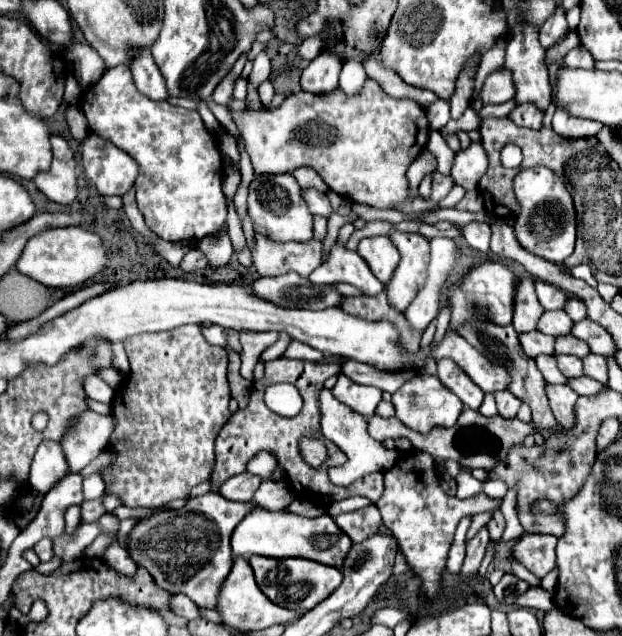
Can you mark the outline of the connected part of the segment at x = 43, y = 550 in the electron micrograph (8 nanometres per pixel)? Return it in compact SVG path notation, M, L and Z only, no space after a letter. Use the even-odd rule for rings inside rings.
M49 538L41 540L33 550L35 550L37 556L41 558L41 562L49 562L49 560L53 558L53 540L49 540Z

